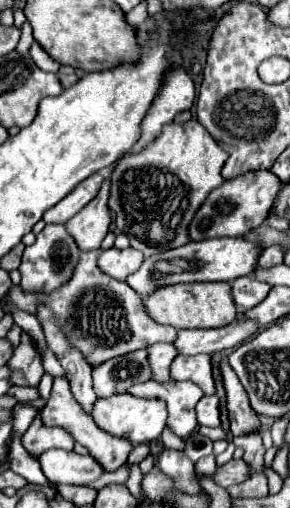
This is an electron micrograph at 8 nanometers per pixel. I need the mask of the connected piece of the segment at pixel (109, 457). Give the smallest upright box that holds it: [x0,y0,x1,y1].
[41,379,131,471]

